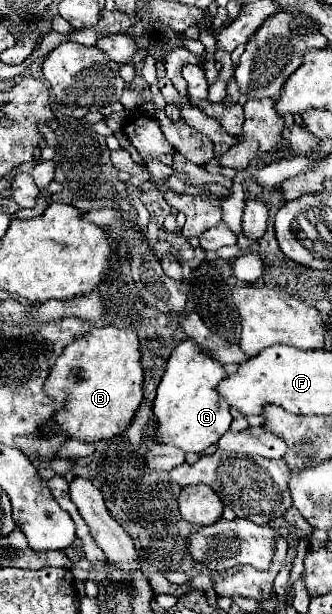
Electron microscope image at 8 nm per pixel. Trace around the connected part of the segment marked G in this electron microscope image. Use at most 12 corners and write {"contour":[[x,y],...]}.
{"contour":[[193,340],[167,362],[157,440],[203,454],[229,430],[219,360]]}

